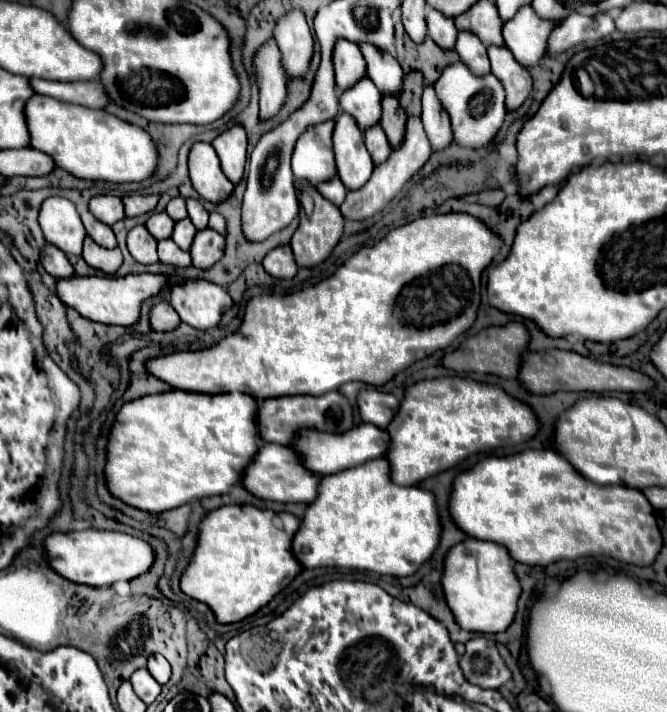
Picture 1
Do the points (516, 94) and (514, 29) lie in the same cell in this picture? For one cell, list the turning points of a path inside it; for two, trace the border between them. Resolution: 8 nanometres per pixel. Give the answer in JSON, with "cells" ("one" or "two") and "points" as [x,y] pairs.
{"cells":"two","points":[[504,46],[513,53],[514,58],[523,67],[530,70]]}

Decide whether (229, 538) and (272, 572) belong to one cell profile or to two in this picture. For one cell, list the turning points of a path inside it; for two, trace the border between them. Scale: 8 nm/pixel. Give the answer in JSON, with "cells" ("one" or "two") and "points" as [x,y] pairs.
{"cells":"one","points":[[242,571]]}

